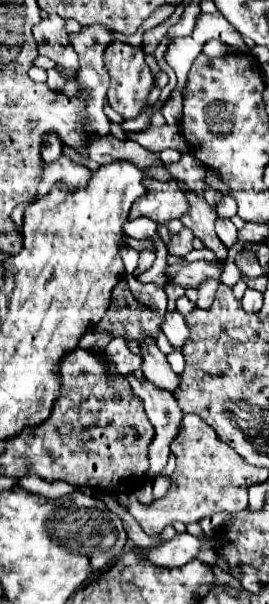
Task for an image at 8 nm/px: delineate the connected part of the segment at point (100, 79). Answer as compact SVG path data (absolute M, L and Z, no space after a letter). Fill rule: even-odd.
M92 25L92 27L84 27L80 33L76 35L70 35L70 43L74 47L74 51L78 53L80 57L80 71L78 71L78 77L82 81L82 89L90 89L92 91L92 97L88 99L88 131L90 133L98 133L98 135L106 135L108 133L108 117L104 115L102 107L106 103L106 91L108 91L108 71L106 71L106 65L104 65L104 59L102 59L102 51L106 49L106 45L112 41L112 35L108 29L104 29L102 25Z

